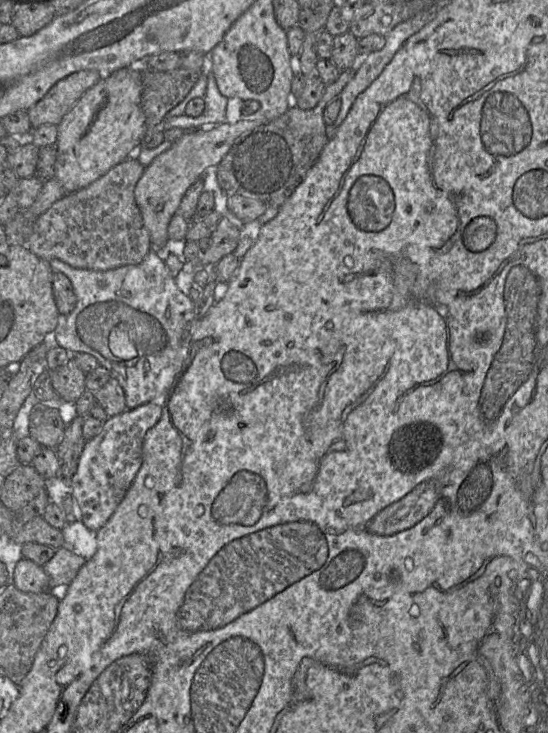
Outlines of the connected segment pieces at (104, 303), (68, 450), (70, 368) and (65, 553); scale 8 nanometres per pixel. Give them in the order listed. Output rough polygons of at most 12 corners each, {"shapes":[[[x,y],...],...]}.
{"shapes":[[[159,255],[49,263],[77,298],[51,335],[94,356],[126,410],[161,401],[194,302]],[[84,416],[66,425],[55,453],[60,477],[77,471],[86,440]],[[72,359],[49,370],[54,390],[75,404],[86,390],[86,374]],[[65,548],[42,568],[49,590],[65,590],[86,559]]]}

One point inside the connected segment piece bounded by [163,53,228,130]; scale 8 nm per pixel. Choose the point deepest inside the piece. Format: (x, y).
(214, 113)

